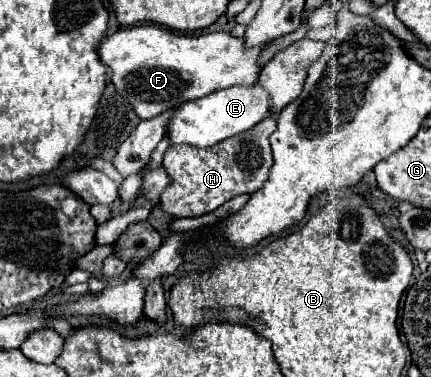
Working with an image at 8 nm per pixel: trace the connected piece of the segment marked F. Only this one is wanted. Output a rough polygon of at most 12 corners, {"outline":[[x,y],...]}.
{"outline":[[158,24],[104,36],[100,60],[134,112],[258,80],[264,46]]}

